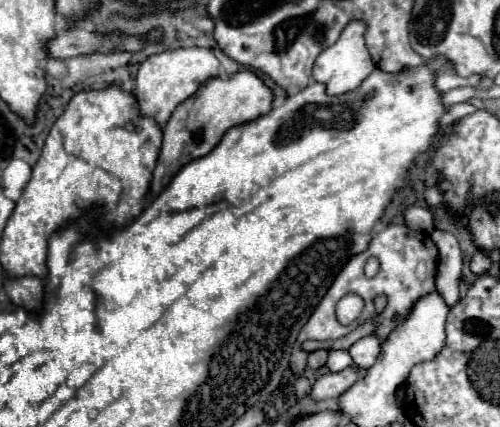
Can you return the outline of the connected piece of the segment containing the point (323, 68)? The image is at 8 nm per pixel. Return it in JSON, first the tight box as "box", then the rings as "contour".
{"box":[312,21,376,95],"contour":[[[364,21],[348,23],[348,27],[344,27],[342,35],[338,37],[338,41],[318,55],[314,69],[312,69],[312,77],[318,83],[324,83],[326,91],[330,95],[342,95],[346,91],[356,89],[374,71],[376,65],[372,63],[372,57],[368,55],[368,49],[366,49],[366,43],[364,43],[364,31],[366,31]]]}

